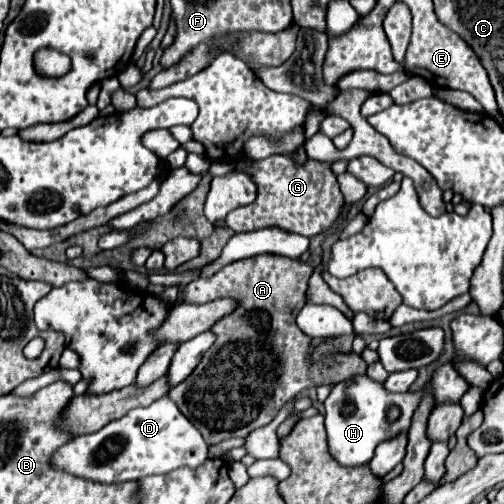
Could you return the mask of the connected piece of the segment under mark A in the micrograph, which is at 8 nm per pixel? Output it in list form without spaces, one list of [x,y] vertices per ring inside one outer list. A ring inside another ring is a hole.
[[[260,254],[244,260],[236,260],[228,266],[224,266],[220,272],[216,272],[210,278],[198,278],[190,282],[184,288],[182,302],[188,304],[204,304],[218,298],[234,298],[236,308],[234,312],[226,314],[224,320],[218,320],[214,328],[210,328],[216,336],[214,344],[204,352],[200,364],[194,368],[194,372],[174,386],[168,396],[176,402],[178,410],[200,430],[206,444],[218,444],[228,438],[244,438],[252,430],[266,426],[274,420],[278,410],[284,402],[298,396],[304,388],[310,384],[328,384],[328,382],[342,382],[350,380],[356,374],[366,374],[368,364],[358,354],[348,356],[336,356],[334,360],[326,358],[324,364],[312,366],[306,362],[306,352],[310,346],[310,338],[298,328],[296,316],[302,310],[304,292],[308,288],[308,278],[312,276],[312,266],[306,262],[294,262],[286,256],[274,256],[274,254]]]

